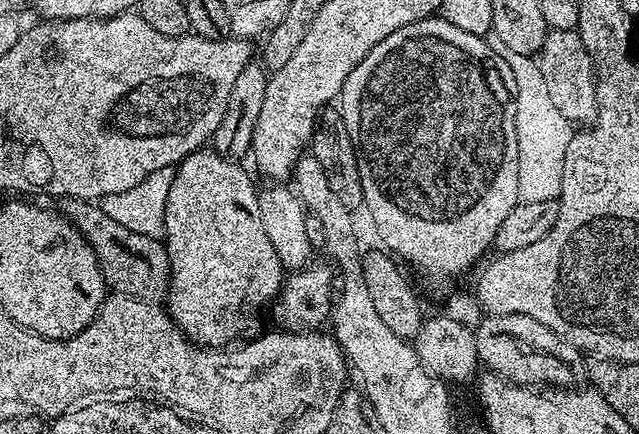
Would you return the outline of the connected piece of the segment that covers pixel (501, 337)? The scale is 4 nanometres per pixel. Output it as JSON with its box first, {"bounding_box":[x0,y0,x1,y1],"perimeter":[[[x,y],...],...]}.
{"bounding_box":[475,314,586,388],"perimeter":[[[485,314],[482,319],[475,326],[477,357],[482,367],[500,378],[516,382],[518,386],[548,384],[553,388],[573,388],[586,373],[581,351],[551,332],[551,328],[539,324],[539,320],[518,314]]]}

